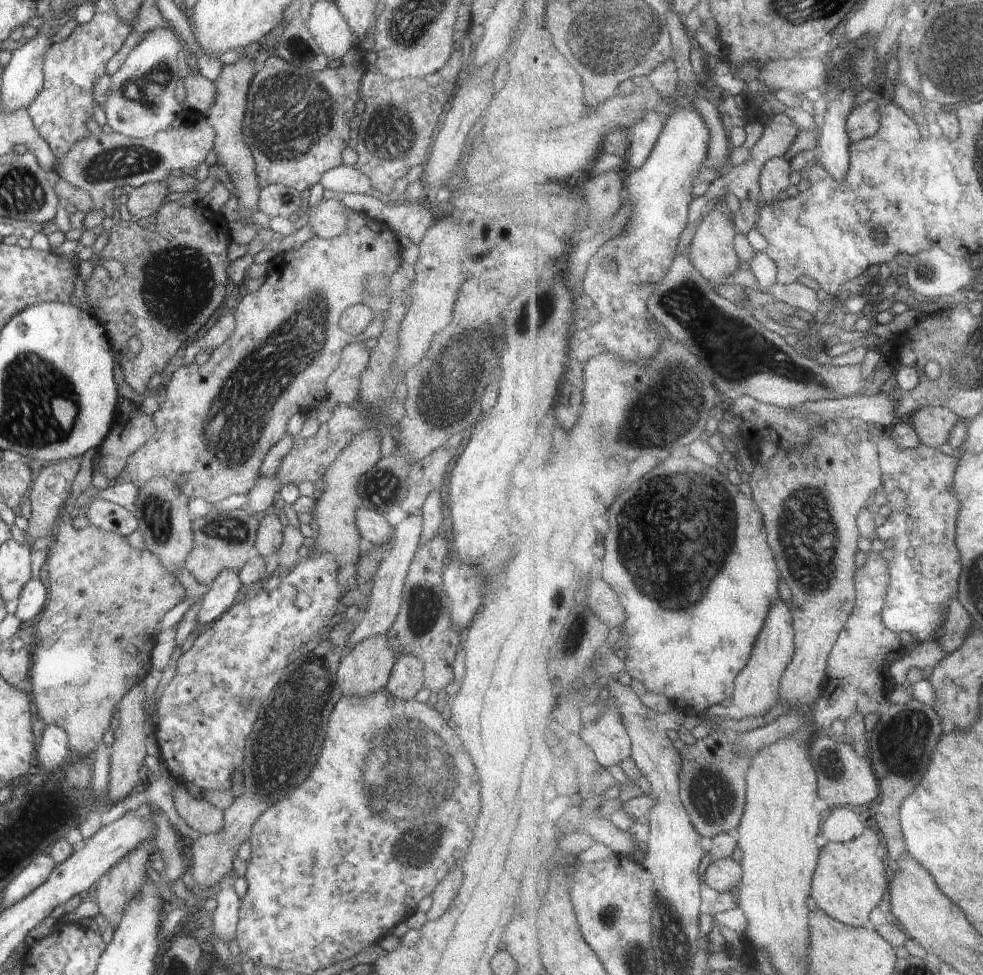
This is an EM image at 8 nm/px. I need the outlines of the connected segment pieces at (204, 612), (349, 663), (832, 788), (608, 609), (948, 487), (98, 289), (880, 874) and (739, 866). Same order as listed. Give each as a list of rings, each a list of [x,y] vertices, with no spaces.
[[[222,570],[209,588],[210,591],[200,602],[200,610],[196,618],[197,625],[208,625],[222,616],[234,604],[242,586],[236,572]]]
[[[385,633],[368,637],[355,644],[354,648],[344,653],[339,662],[336,684],[341,690],[341,697],[366,697],[381,692],[388,684],[397,655],[390,648]]]
[[[825,733],[815,739],[812,757],[819,776],[820,792],[828,806],[866,806],[878,800],[881,781],[877,772],[874,772],[872,762],[868,758],[860,758],[852,744],[838,742],[833,734]]]
[[[604,580],[592,582],[592,592],[590,592],[590,604],[592,608],[598,612],[598,616],[606,618],[610,622],[610,626],[622,626],[628,618],[618,594],[610,588],[610,584],[606,584]]]
[[[889,436],[880,444],[882,470],[885,483],[882,500],[891,505],[892,520],[879,527],[880,538],[895,541],[895,557],[890,562],[890,600],[886,602],[884,620],[886,626],[896,632],[914,632],[922,640],[932,640],[938,628],[945,624],[951,602],[960,594],[960,578],[964,572],[962,552],[958,548],[958,522],[962,514],[962,499],[958,496],[957,476],[962,467],[963,458],[948,455],[939,448],[922,443],[918,448],[904,450]]]
[[[166,201],[153,219],[157,228],[154,232],[146,229],[144,222],[117,220],[112,234],[108,235],[108,244],[100,255],[105,261],[119,263],[124,270],[122,276],[112,280],[104,266],[96,266],[92,278],[85,281],[88,293],[85,306],[105,329],[125,382],[143,398],[147,395],[151,378],[169,371],[169,360],[177,355],[178,349],[185,342],[196,336],[214,312],[222,308],[232,290],[231,262],[227,258],[232,241],[226,230],[220,228],[220,234],[216,232],[216,224],[211,224],[212,220],[208,216],[218,218],[218,214],[210,214],[205,207],[190,208],[179,202]]]
[[[868,827],[866,834],[854,842],[830,842],[826,848],[822,848],[822,864],[818,866],[814,878],[814,900],[822,910],[852,926],[866,926],[866,922],[870,922],[872,910],[884,900],[890,888],[886,864],[878,854],[880,844],[880,836]]]
[[[733,857],[713,861],[707,870],[707,884],[720,893],[736,892],[742,884],[745,869],[743,862],[737,862]]]

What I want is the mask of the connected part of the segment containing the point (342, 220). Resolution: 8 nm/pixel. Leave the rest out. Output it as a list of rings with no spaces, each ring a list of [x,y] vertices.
[[[338,198],[324,199],[313,208],[306,208],[302,216],[306,226],[314,229],[315,237],[332,239],[348,230],[347,213],[349,209]]]

